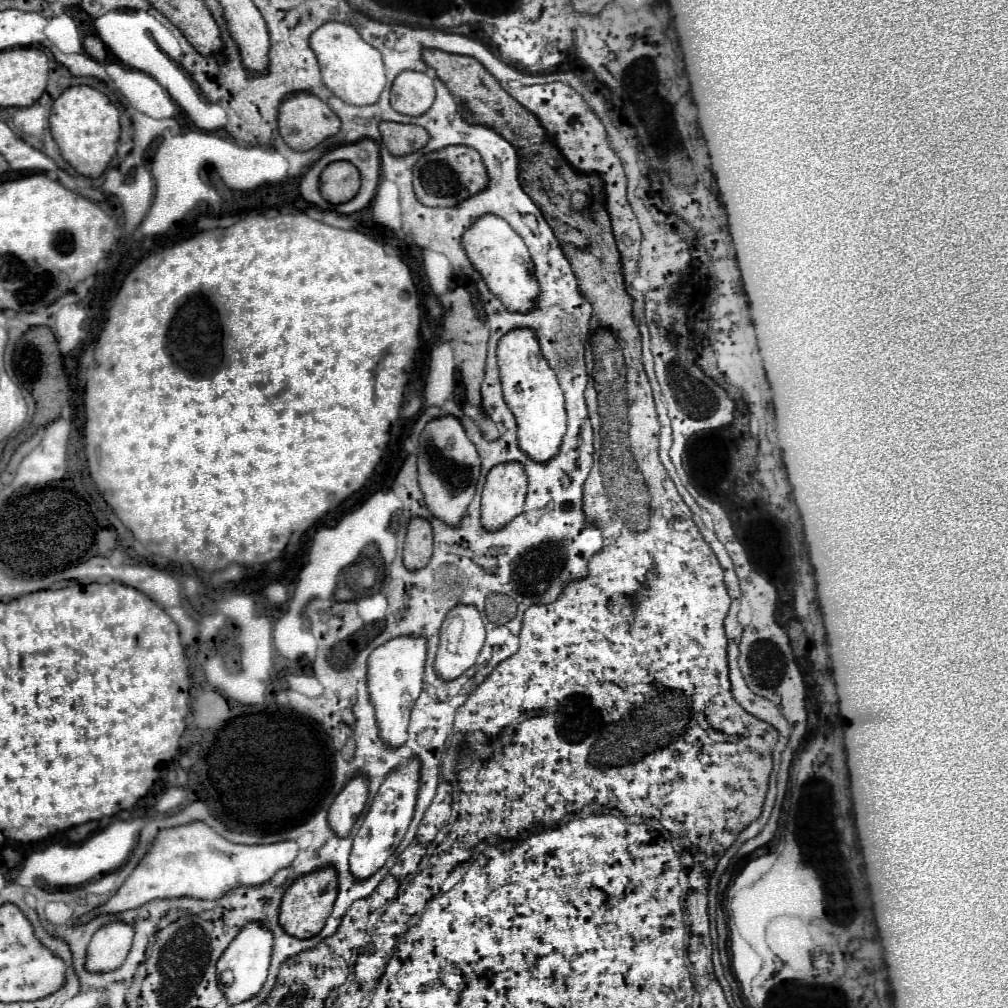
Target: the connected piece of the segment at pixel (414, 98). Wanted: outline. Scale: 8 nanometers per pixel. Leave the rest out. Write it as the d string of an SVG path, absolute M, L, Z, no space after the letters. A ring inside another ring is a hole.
M403 71L391 87L391 105L403 115L425 113L435 99L435 87L429 73Z

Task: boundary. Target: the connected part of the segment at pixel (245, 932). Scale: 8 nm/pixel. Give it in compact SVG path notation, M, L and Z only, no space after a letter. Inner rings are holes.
M249 921L237 937L231 941L231 945L225 949L217 963L217 973L223 975L223 971L231 971L233 983L223 985L223 993L229 1003L237 1001L247 1001L249 997L257 995L261 985L265 983L267 969L269 969L269 957L271 957L271 947L273 947L273 933L261 923L261 921Z

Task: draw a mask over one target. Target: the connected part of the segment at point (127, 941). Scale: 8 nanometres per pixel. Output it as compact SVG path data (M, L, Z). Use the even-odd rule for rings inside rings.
M113 921L97 929L87 949L87 969L89 971L109 971L117 969L129 955L135 937L133 925L125 921Z

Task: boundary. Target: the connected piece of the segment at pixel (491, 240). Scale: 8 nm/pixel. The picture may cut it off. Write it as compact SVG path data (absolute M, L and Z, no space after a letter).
M493 213L481 215L463 233L461 243L473 269L481 273L489 291L497 295L507 309L527 313L533 307L533 301L539 295L539 285L537 285L537 279L533 277L533 261L529 257L529 251L523 239L511 229L507 221L503 221L501 217Z

